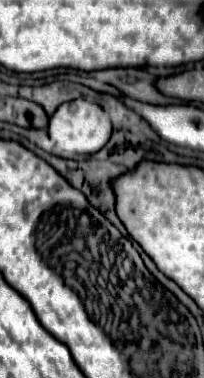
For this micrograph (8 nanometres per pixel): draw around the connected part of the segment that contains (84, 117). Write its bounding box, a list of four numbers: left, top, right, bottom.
[48,99,112,153]

